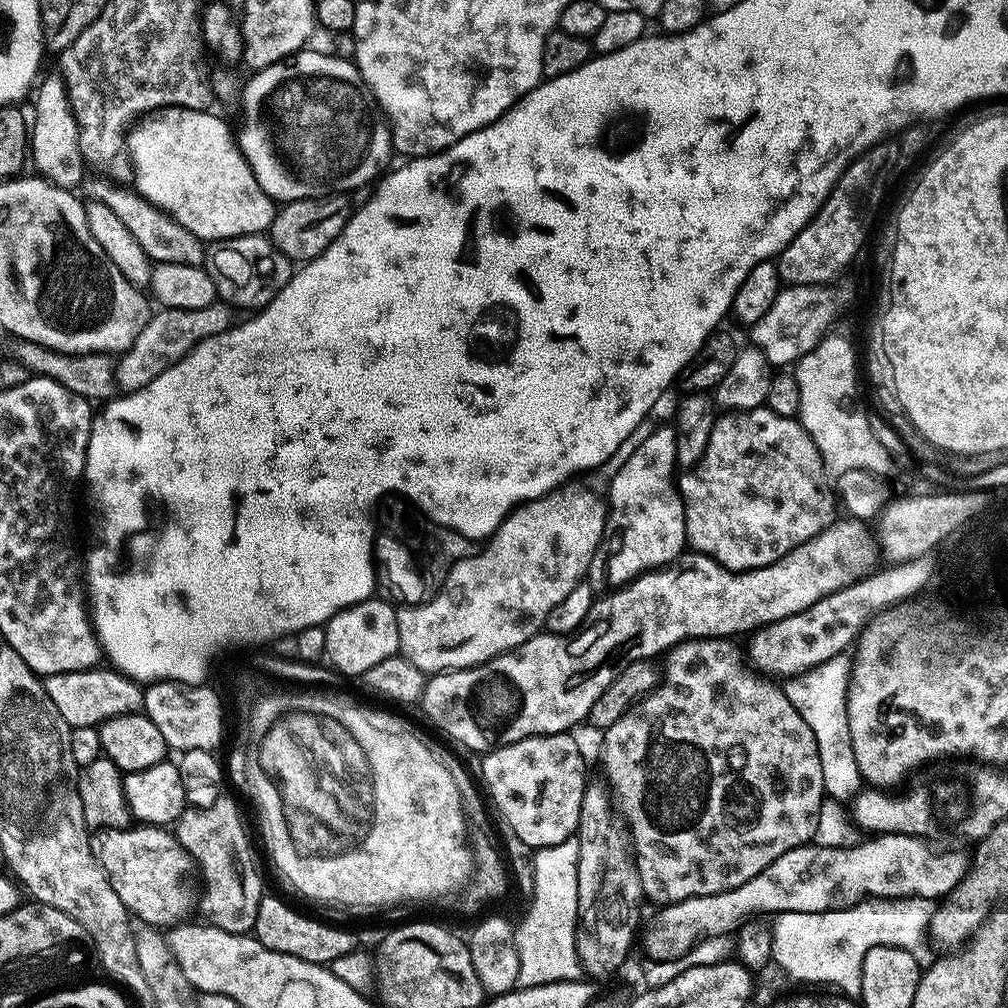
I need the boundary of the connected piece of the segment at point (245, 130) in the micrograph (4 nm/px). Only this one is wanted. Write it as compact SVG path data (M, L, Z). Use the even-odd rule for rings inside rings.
M301 50L297 52L296 55L289 56L287 60L281 60L279 64L272 64L269 68L255 71L252 77L249 78L248 85L246 85L245 88L243 85L242 88L242 96L244 92L244 102L252 111L272 112L272 116L264 116L261 120L246 121L240 128L240 136L238 132L238 147L244 156L244 161L250 166L250 170L254 174L254 178L258 182L260 189L263 190L273 202L279 202L281 205L293 204L299 200L336 198L341 194L348 194L344 192L352 192L355 188L362 187L363 184L370 183L369 185L371 185L373 181L389 167L388 159L394 156L392 129L389 128L388 121L384 119L383 115L376 113L378 108L376 99L372 97L372 91L370 91L368 85L364 83L362 74L356 68L355 63L353 63L351 59L343 60L340 56L327 56L324 52L308 51L309 50Z

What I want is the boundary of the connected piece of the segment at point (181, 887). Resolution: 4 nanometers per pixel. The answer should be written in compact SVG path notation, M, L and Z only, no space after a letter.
M114 827L97 831L91 842L96 863L104 871L114 894L118 894L122 906L144 926L164 930L191 917L188 915L198 904L198 884L192 881L194 861L167 827Z

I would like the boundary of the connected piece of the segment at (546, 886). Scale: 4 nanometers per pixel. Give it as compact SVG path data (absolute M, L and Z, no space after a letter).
M579 839L558 842L558 846L535 849L532 857L534 890L530 894L532 905L528 913L515 925L518 950L518 984L533 988L543 984L557 984L567 980L579 980L582 976L576 930L580 919L578 910L578 858Z

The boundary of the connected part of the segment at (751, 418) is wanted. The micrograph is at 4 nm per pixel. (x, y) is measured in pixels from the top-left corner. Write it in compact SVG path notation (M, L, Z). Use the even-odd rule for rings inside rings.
M767 406L751 408L739 415L724 414L713 423L710 442L706 442L700 461L678 480L684 502L687 547L693 548L693 553L709 556L731 572L770 566L826 531L837 519L838 500L827 479L822 454L799 419L774 414Z

